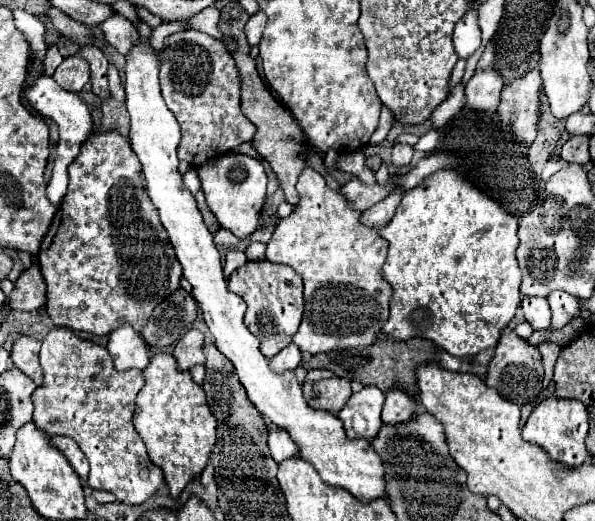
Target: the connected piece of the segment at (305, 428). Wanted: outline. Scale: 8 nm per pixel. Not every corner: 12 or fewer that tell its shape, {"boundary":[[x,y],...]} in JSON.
{"boundary":[[141,18],[125,64],[131,148],[215,346],[327,484],[387,498],[371,442],[273,372],[177,170],[179,124]]}

